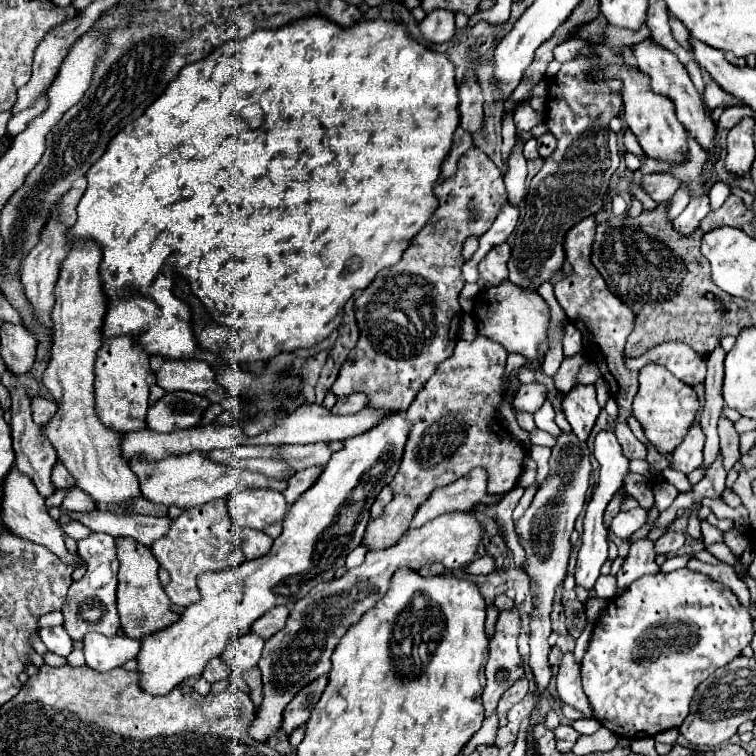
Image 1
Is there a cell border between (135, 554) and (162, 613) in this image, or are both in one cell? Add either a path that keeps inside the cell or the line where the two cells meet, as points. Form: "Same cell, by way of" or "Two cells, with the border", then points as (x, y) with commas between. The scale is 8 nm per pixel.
Same cell, by way of (154, 582)

